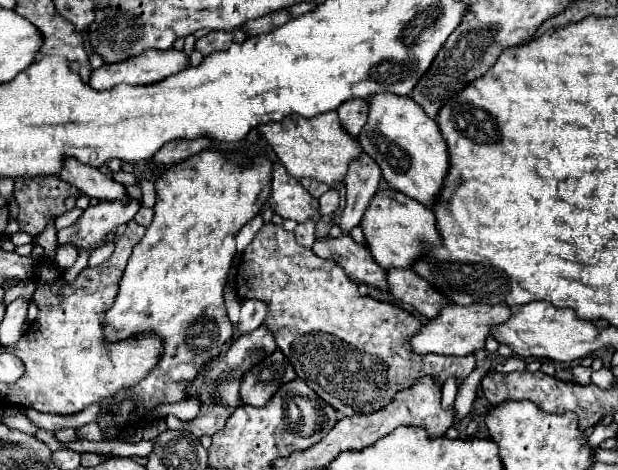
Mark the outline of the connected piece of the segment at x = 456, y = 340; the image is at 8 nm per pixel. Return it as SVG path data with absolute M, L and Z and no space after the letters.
M472 303L468 307L460 305L446 305L434 319L426 321L418 333L410 339L412 349L418 355L428 355L428 353L438 353L438 355L470 355L478 349L484 349L486 337L490 335L490 329L510 317L510 307L506 305L482 305L482 303Z

